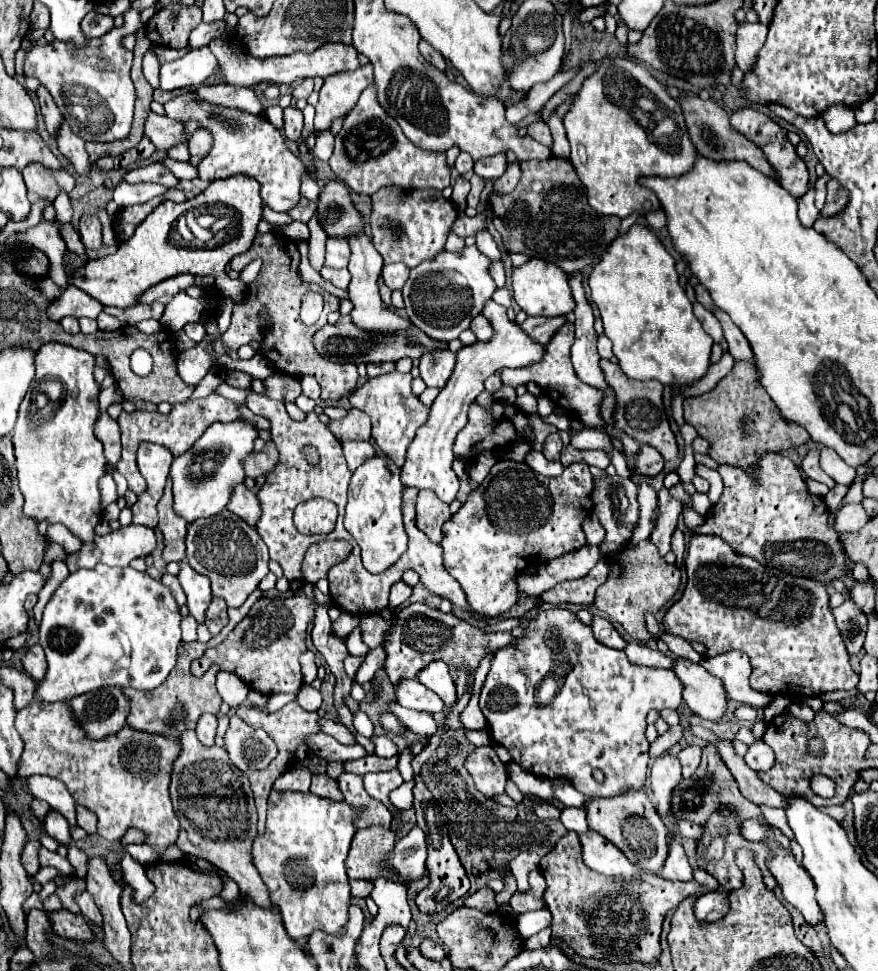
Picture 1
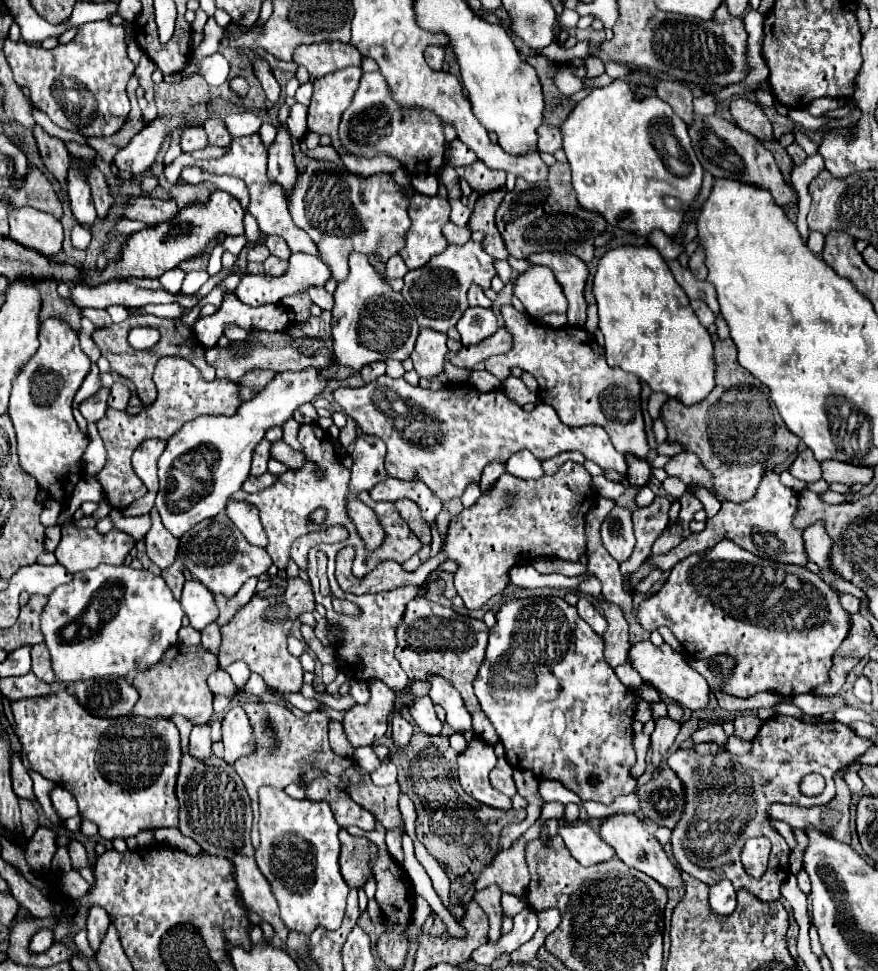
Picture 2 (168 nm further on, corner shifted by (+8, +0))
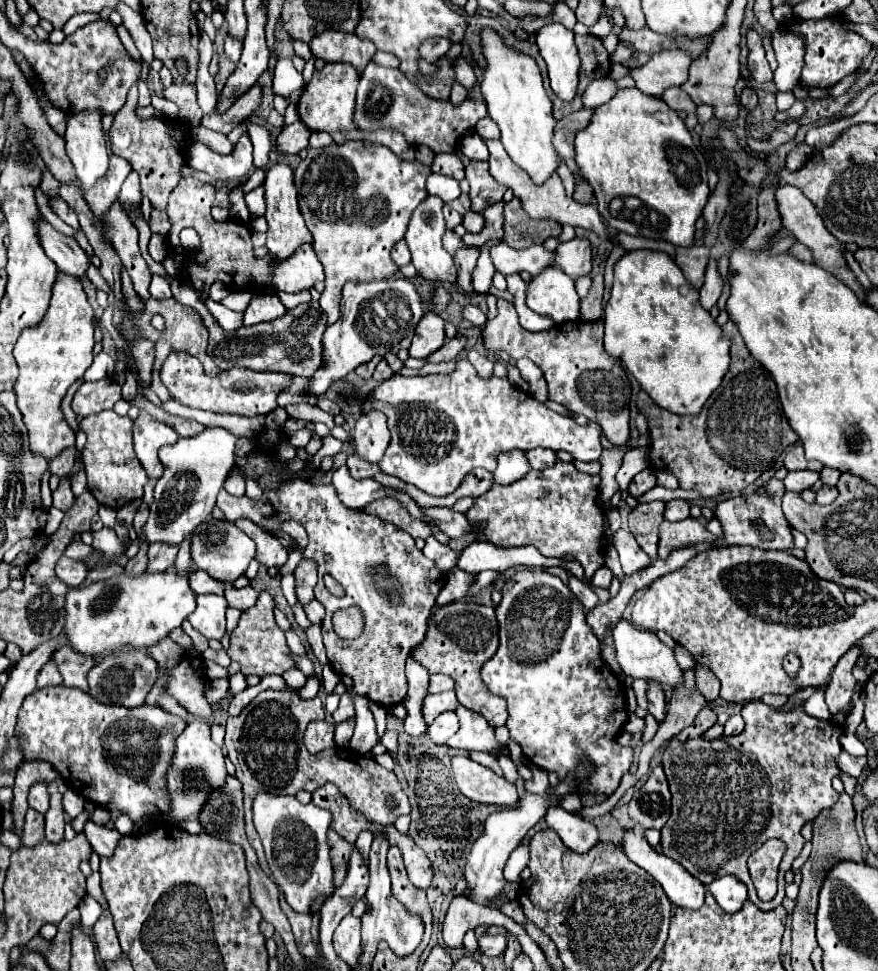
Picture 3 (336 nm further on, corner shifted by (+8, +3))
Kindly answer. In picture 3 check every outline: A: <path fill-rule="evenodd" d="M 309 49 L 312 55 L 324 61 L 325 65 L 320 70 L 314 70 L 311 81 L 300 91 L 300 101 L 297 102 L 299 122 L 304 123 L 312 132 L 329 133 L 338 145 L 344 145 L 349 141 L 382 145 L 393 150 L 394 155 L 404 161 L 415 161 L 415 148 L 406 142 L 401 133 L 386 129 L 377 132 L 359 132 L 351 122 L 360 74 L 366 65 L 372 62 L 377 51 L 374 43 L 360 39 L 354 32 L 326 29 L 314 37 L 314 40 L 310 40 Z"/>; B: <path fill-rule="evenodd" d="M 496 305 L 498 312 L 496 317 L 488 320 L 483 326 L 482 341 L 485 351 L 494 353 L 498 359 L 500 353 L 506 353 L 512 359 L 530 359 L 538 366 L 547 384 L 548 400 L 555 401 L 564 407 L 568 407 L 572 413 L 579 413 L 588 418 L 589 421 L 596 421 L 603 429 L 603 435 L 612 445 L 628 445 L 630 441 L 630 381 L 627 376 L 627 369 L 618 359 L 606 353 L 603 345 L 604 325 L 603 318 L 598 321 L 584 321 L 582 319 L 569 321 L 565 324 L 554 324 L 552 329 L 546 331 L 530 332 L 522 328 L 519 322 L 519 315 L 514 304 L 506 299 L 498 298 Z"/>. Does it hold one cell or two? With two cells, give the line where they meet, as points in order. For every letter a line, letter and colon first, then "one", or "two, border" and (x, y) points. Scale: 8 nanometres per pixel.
A: two, border (325, 63), (345, 62), (359, 74)
B: one

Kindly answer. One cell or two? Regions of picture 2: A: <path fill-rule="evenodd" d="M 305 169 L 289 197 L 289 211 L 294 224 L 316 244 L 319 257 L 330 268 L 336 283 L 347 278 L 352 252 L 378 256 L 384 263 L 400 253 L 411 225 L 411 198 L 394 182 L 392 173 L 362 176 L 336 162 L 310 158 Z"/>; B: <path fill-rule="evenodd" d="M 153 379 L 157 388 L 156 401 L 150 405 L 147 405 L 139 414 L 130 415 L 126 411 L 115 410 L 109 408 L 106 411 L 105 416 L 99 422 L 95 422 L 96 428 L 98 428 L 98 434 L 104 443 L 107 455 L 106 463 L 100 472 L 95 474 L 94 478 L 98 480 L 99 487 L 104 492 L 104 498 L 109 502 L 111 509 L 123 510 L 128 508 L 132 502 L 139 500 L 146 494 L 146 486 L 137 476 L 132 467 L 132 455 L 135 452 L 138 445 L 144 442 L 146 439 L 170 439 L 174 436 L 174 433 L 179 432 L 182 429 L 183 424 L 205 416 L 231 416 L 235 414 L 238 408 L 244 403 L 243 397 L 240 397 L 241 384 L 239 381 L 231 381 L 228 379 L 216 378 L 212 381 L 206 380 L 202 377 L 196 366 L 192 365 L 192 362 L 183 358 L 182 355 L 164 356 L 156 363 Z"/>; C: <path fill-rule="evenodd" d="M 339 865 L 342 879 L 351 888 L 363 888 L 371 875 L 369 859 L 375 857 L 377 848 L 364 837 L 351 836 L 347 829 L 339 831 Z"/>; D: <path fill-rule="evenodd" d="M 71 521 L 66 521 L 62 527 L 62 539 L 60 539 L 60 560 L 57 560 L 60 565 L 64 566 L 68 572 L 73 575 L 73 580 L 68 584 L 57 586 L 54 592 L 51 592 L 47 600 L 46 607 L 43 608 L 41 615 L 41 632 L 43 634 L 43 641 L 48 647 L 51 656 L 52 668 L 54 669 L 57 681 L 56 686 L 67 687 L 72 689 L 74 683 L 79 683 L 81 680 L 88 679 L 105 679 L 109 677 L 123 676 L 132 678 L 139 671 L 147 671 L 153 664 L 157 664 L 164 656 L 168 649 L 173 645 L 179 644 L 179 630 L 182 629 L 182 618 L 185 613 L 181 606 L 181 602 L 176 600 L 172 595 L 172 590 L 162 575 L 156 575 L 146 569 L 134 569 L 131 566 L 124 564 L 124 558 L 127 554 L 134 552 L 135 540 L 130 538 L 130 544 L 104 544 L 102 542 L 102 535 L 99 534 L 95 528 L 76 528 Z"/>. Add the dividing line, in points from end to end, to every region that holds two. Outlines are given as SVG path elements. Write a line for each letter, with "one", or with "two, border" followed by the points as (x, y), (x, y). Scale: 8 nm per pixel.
A: one
B: one
C: one
D: two, border (123, 563), (102, 563), (93, 568), (77, 571), (73, 575)

